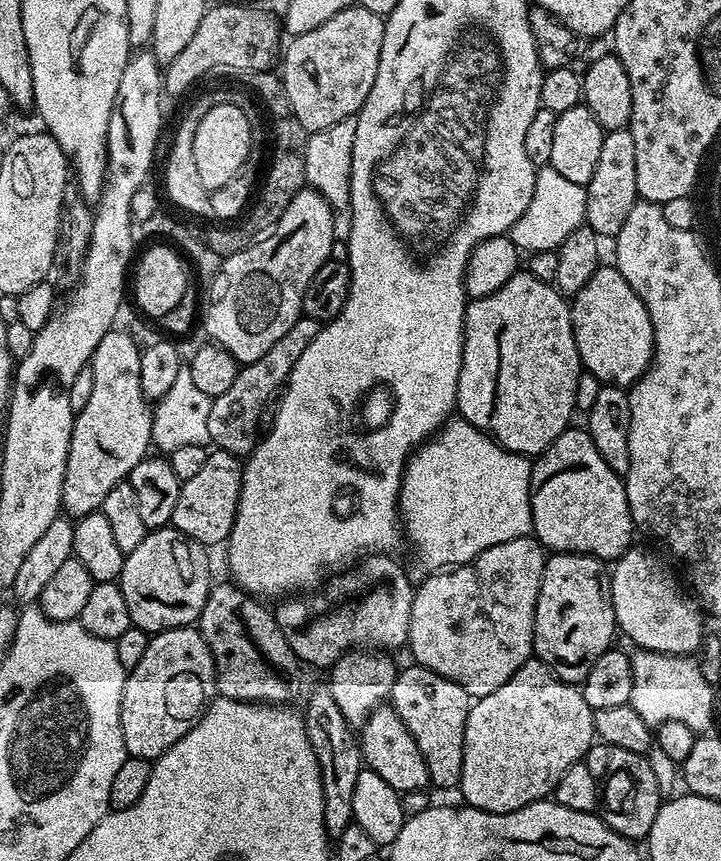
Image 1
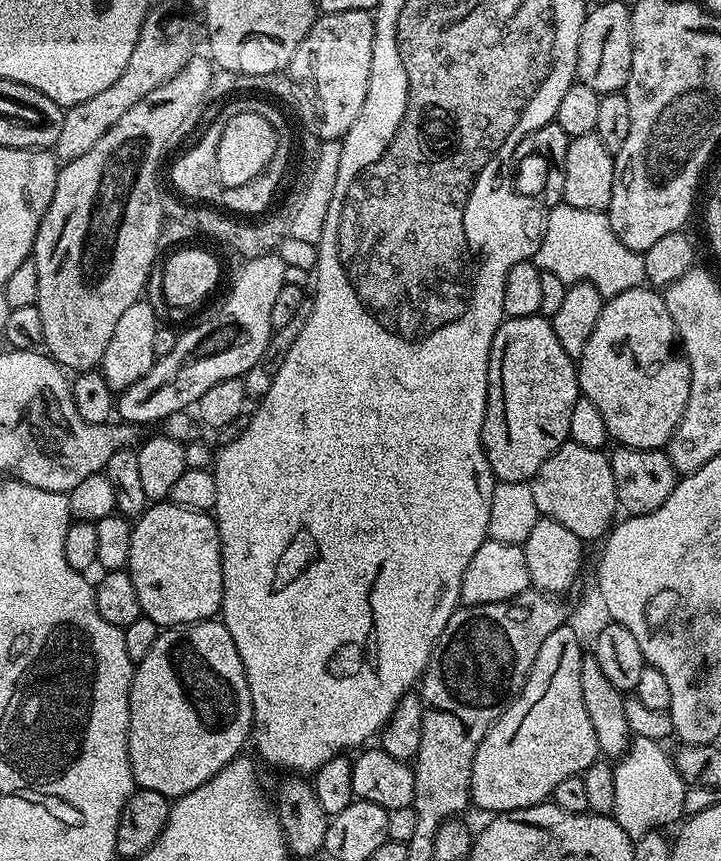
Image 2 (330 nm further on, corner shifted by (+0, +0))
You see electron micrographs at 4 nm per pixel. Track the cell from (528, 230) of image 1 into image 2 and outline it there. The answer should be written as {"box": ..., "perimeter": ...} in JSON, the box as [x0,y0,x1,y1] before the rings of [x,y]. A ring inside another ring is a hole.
{"box":[534,202,645,298],"perimeter":[[[563,202],[553,203],[547,209],[544,233],[534,263],[541,272],[555,274],[566,285],[583,280],[590,282],[605,298],[622,294],[622,290],[639,288],[645,283],[643,255],[630,250],[630,246],[623,244],[618,234],[614,234],[607,211],[578,210],[578,206]]]}

